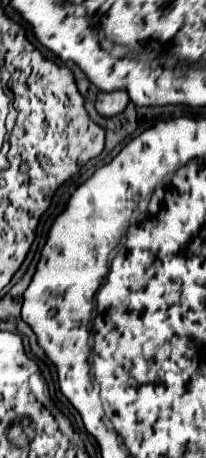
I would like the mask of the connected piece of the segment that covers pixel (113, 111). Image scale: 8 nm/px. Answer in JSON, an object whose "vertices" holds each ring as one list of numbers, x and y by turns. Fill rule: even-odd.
{"vertices":[[112,91,112,93,98,93,96,99,96,111,102,117,114,117,118,113,124,111,124,107,128,105,128,95,124,91]]}

